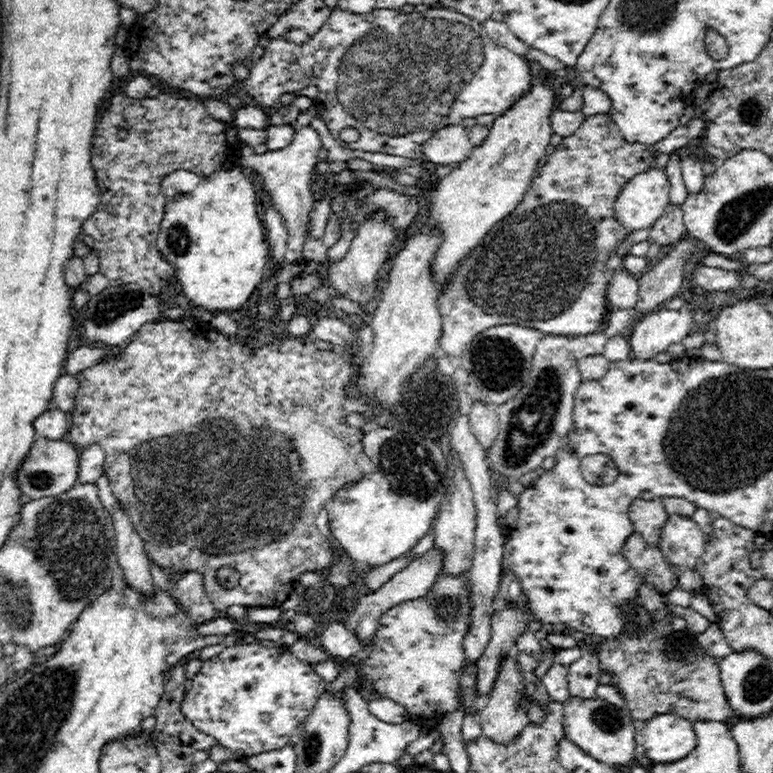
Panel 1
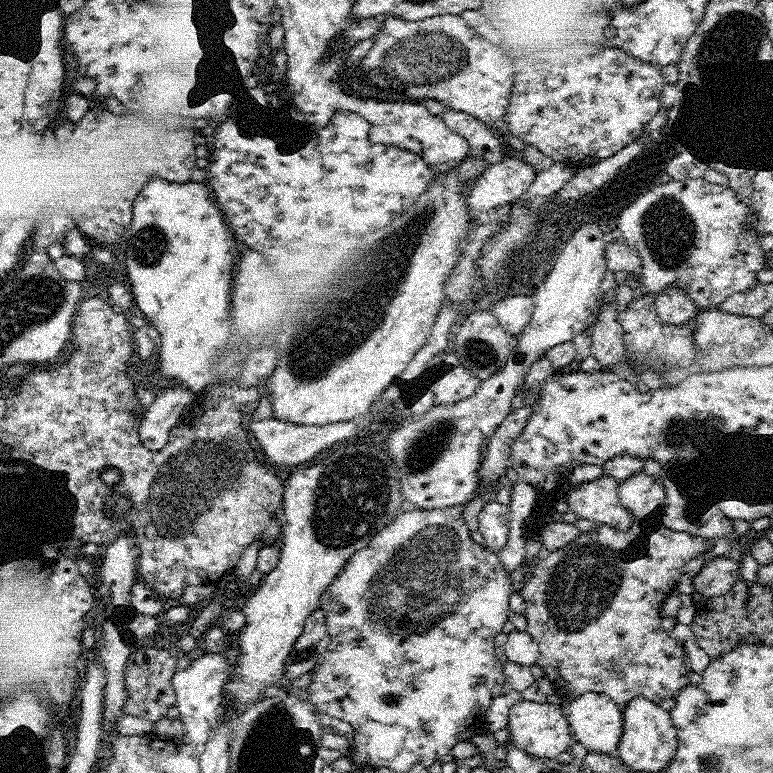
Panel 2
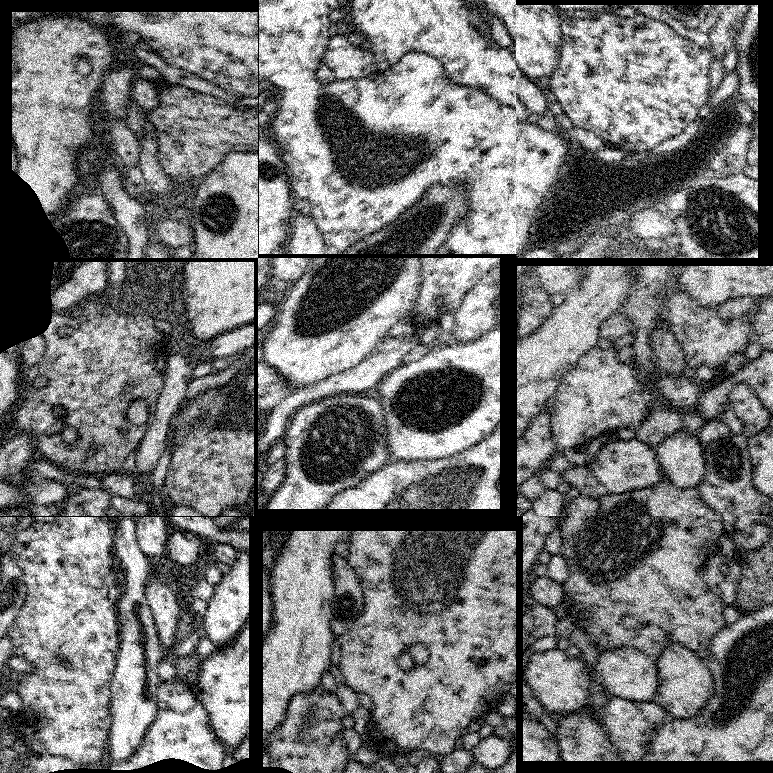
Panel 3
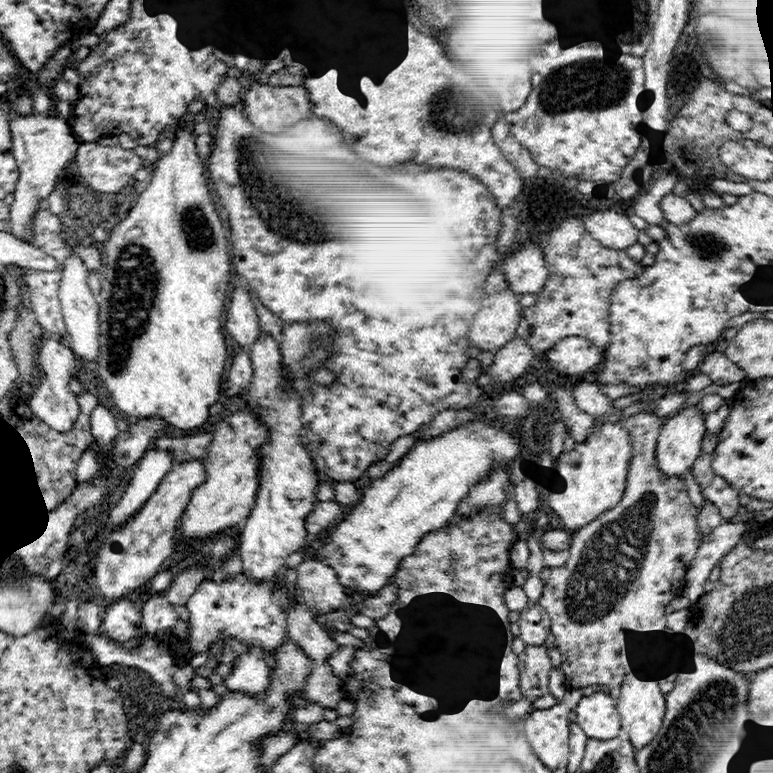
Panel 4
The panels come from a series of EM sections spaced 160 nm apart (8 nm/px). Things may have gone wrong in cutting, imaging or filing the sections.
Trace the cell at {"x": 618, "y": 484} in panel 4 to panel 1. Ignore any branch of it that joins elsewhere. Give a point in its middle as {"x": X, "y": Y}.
{"x": 647, "y": 517}

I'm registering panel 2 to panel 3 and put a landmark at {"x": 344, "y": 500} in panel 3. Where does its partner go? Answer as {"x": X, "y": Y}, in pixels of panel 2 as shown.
{"x": 351, "y": 563}

